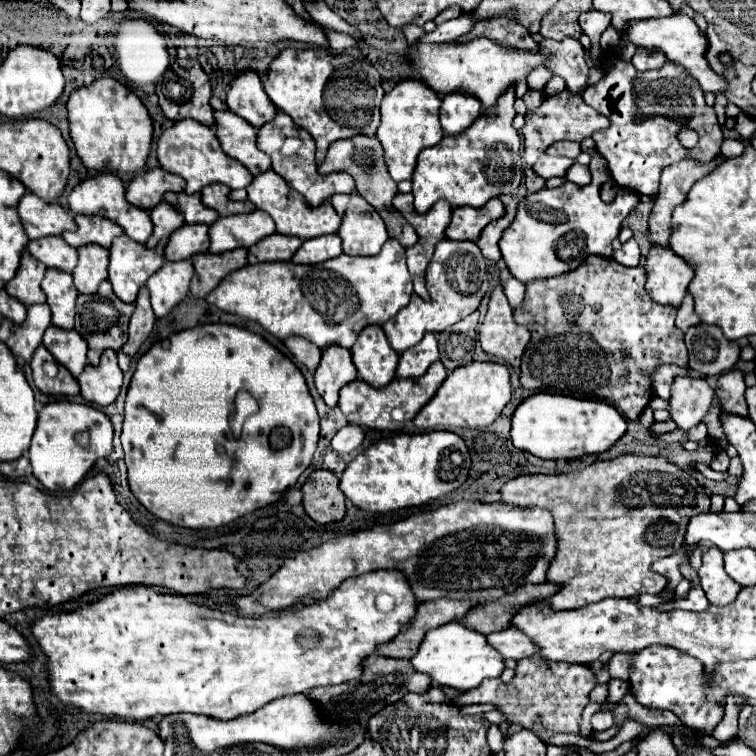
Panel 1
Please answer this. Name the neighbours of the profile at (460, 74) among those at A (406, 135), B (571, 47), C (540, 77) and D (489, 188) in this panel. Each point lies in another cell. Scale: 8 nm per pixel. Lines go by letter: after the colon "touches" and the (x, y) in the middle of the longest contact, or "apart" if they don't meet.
A: touches (428, 85)
B: touches (547, 51)
C: touches (535, 68)
D: touches (502, 93)

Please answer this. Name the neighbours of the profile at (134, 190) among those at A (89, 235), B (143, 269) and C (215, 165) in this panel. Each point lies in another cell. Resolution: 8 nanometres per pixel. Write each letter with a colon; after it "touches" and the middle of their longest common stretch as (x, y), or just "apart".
A: apart
B: apart
C: touches (175, 175)

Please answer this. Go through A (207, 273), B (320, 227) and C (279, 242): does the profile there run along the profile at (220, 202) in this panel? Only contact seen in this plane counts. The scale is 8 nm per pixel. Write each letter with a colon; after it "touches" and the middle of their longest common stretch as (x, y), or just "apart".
A: apart
B: touches (230, 197)
C: apart

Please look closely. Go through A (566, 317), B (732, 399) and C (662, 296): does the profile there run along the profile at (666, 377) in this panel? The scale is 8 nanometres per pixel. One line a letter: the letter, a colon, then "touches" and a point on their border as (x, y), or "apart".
A: touches (659, 368)
B: apart
C: apart

